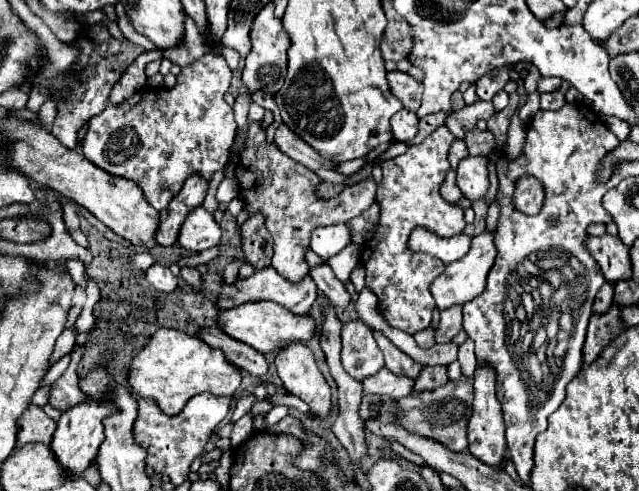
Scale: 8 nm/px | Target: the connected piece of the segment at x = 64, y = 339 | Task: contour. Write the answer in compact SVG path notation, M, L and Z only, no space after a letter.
M70 327L70 329L64 329L62 335L56 339L56 347L54 347L54 353L50 355L50 365L54 365L56 361L60 361L66 353L72 351L74 347L74 339L76 339L76 331Z

